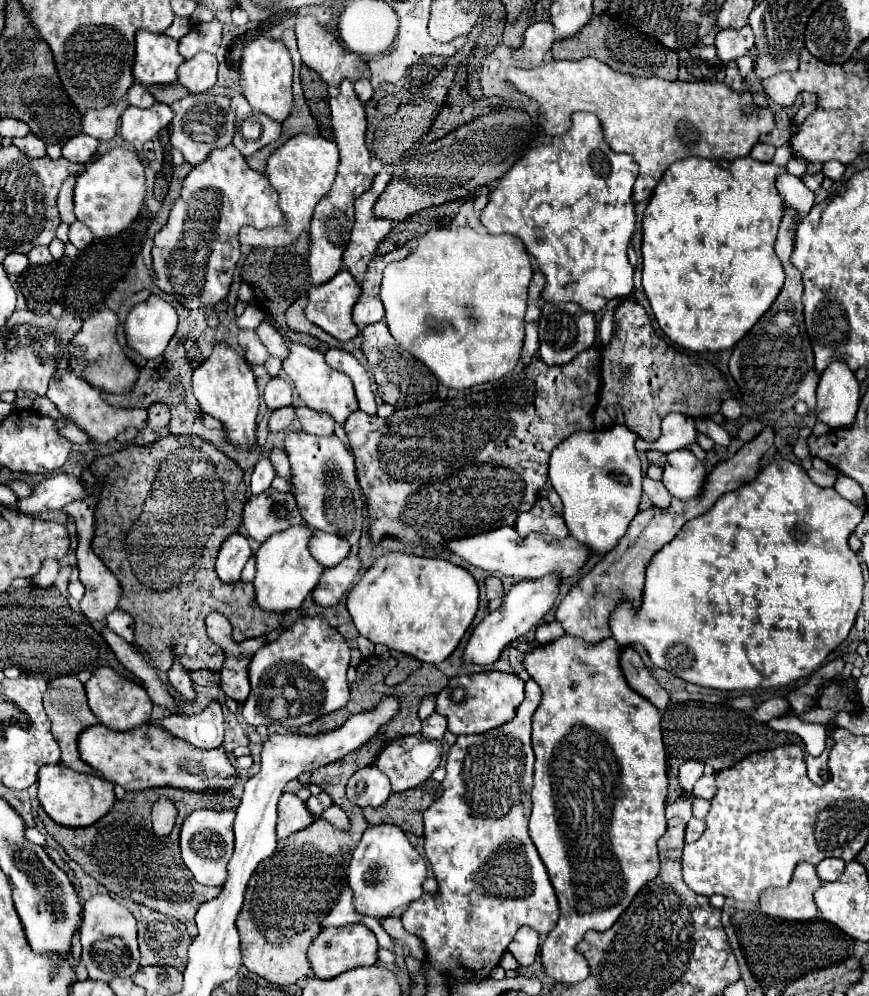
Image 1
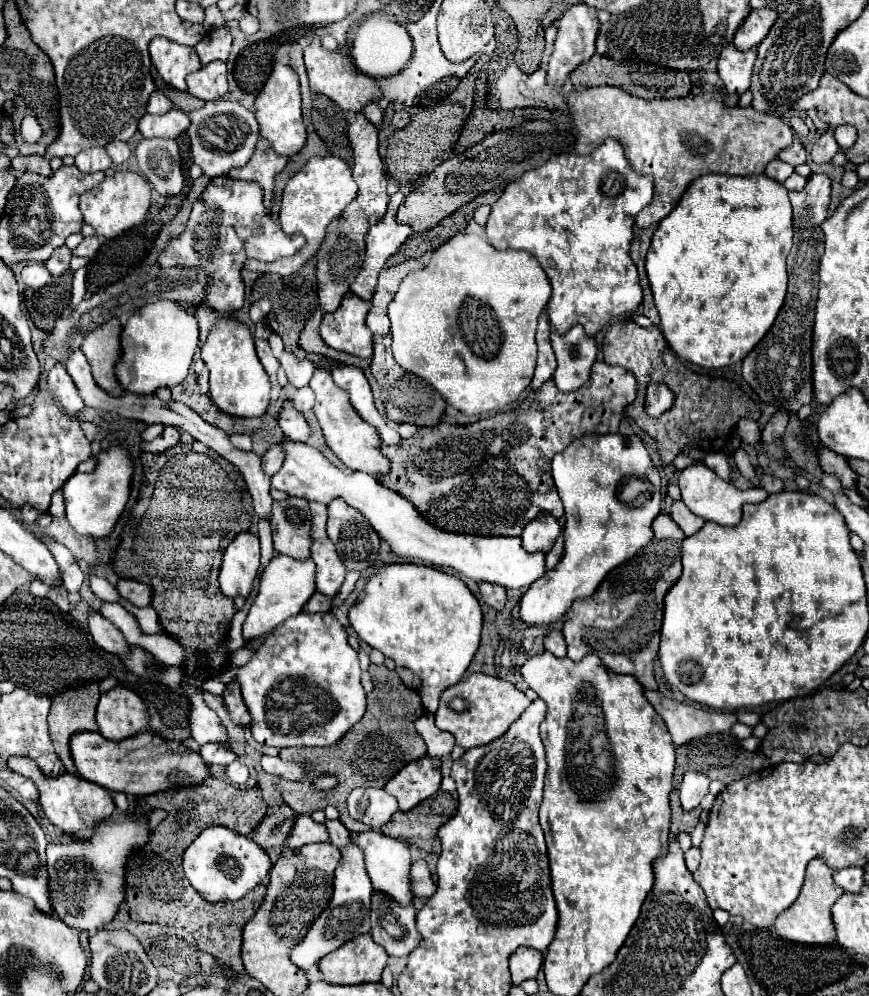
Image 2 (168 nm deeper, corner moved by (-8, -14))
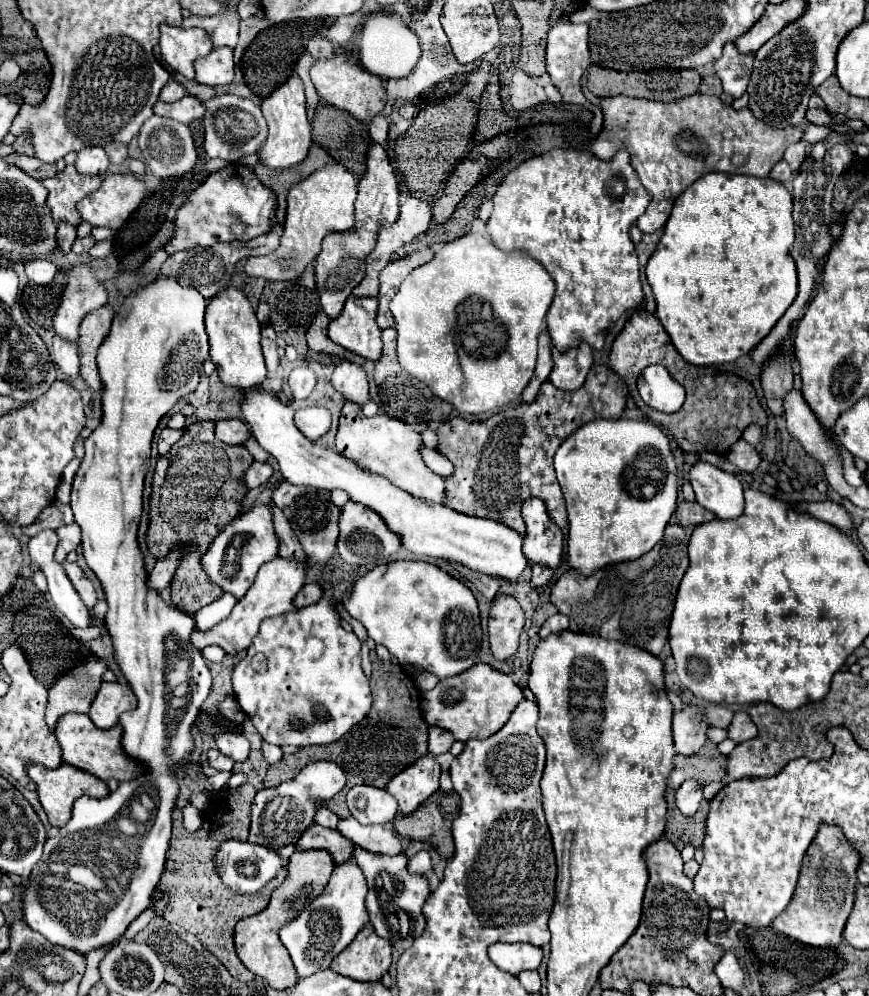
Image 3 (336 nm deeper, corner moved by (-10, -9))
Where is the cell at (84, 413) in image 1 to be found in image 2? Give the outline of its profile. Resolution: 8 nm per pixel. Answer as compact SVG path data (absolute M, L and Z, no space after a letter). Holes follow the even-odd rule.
M60 364L52 366L48 372L48 392L58 400L58 404L66 414L80 416L80 412L86 410L86 404L80 398L74 380L66 372L66 368Z

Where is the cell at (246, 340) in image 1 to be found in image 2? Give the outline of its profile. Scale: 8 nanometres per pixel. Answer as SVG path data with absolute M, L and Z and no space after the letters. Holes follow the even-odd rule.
M256 340L256 354L258 354L264 370L268 372L268 376L274 376L274 374L278 372L280 364L278 364L278 360L274 358L274 354L272 354L272 350L270 350L270 346L268 346L266 340Z

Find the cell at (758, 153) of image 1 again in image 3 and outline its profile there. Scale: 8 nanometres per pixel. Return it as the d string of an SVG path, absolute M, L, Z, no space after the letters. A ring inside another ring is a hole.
M778 161L778 163L774 165L774 169L772 169L770 177L772 177L774 181L784 183L784 181L788 181L788 179L792 177L792 171L790 171L790 167L788 167L788 163L786 163L786 161Z

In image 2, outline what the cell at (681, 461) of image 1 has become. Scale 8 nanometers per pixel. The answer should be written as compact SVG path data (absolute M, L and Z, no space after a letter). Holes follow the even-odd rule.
M694 462L694 464L686 466L680 472L680 482L678 484L680 484L680 492L682 492L682 502L688 506L690 512L694 512L696 516L700 516L704 520L712 520L716 524L722 524L722 526L734 526L740 520L742 504L760 502L760 500L764 500L768 496L766 492L762 492L758 488L750 488L750 490L744 490L744 492L738 490L730 482L722 480L720 476L716 476L702 462Z

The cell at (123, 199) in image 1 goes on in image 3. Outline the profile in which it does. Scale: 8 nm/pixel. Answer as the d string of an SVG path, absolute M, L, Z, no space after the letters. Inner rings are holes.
M130 173L108 175L100 189L78 203L78 213L82 213L82 219L94 227L118 231L130 213L142 203L144 195L146 185L138 177Z

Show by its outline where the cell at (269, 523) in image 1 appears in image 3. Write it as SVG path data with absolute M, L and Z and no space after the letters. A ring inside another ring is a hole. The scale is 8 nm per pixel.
M282 481L272 495L272 501L284 511L284 515L288 517L294 533L298 535L306 555L310 557L312 563L326 563L334 557L336 553L336 541L338 541L338 519L340 519L340 507L336 507L330 501L330 493L322 491L322 489L314 489L314 487L300 487L300 485L292 485L288 481Z

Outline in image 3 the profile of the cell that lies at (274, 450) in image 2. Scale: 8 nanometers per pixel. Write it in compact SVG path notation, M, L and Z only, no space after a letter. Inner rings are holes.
M254 461L254 463L248 467L248 471L244 473L242 481L244 481L246 489L256 489L256 487L264 485L264 483L272 477L272 473L274 473L274 469L272 469L268 463L258 463L258 461Z

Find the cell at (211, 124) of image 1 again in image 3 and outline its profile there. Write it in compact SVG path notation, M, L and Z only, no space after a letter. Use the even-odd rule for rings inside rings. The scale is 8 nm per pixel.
M218 95L210 101L206 101L204 105L206 105L204 151L210 159L218 157L218 159L234 163L246 155L256 153L262 147L262 143L266 141L266 135L268 135L266 119L254 101L236 97L236 95Z

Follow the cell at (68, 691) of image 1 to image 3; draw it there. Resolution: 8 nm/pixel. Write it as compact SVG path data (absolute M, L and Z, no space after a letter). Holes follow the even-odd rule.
M88 653L78 667L64 673L48 689L46 723L50 725L50 729L54 729L56 721L66 713L88 713L90 703L100 689L100 677L104 671L106 663L94 653Z

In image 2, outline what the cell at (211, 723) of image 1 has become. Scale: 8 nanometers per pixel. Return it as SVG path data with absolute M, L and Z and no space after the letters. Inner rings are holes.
M202 744L200 746L200 756L204 758L204 762L210 764L218 764L218 766L228 766L230 762L236 760L236 754L226 750L220 744Z

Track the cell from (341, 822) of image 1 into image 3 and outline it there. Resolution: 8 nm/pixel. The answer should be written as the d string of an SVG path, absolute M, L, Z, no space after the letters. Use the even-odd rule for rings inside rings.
M346 861L346 865L334 869L320 897L316 897L308 909L304 909L298 917L294 917L278 931L280 941L292 957L298 977L308 977L316 971L328 969L332 959L352 943L356 933L368 923L368 913L364 907L366 893L368 887L356 861Z

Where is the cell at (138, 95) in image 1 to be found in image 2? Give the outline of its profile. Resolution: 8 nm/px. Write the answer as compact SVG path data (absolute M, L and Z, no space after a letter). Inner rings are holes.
M152 92L150 100L148 100L148 106L146 106L146 112L148 114L166 114L168 110L172 110L172 102L164 94Z

